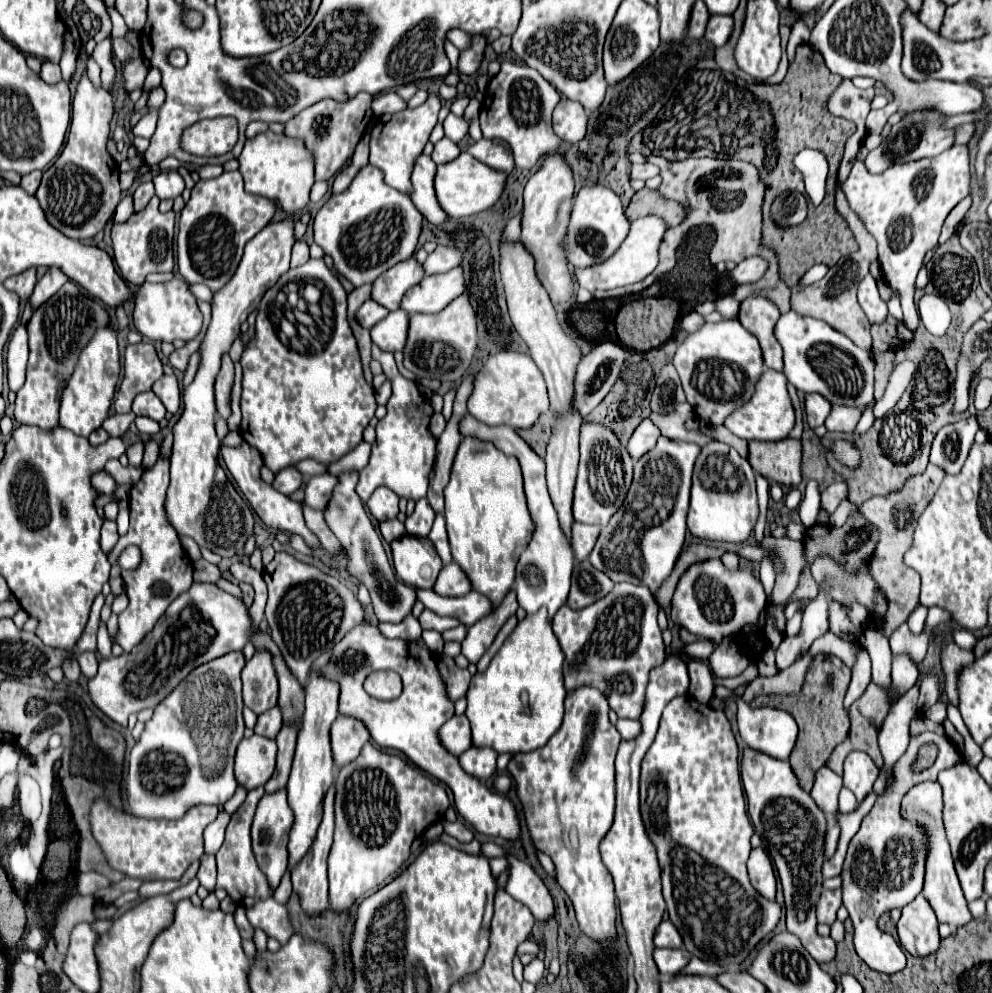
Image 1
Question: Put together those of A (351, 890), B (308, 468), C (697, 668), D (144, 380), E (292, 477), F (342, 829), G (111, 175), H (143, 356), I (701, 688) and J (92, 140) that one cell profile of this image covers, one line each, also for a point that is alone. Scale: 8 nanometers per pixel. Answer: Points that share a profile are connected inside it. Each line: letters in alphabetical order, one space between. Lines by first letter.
A F
B
C I
D H
E
G J

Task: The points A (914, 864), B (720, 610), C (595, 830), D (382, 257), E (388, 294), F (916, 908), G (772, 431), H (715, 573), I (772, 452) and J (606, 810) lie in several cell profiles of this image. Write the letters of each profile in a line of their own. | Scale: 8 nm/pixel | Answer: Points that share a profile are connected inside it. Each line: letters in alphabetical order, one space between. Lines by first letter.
A
B H
C J
D
E
F
G
I

